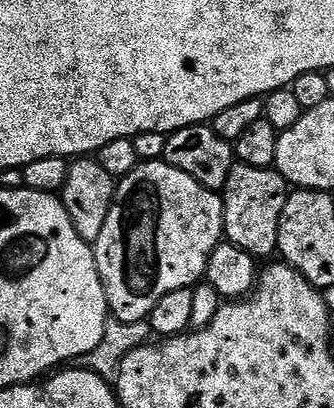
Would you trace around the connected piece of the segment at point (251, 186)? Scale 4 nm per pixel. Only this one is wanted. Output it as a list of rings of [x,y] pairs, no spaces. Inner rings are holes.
[[[236,164],[220,193],[224,204],[225,241],[244,248],[244,252],[253,254],[258,260],[263,260],[270,253],[273,255],[278,249],[280,216],[284,212],[286,199],[292,193],[286,177],[273,168],[265,170]]]

